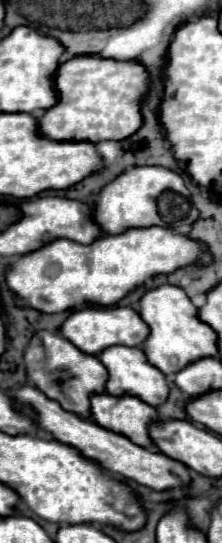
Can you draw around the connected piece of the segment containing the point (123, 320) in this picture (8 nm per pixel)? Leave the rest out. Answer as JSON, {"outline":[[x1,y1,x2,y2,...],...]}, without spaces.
{"outline":[[86,307,74,311,62,325,60,333,72,341,82,353,100,355,104,349,112,345,126,345,126,347,140,347,146,337,150,335,150,327,138,317,138,311,132,307]]}

